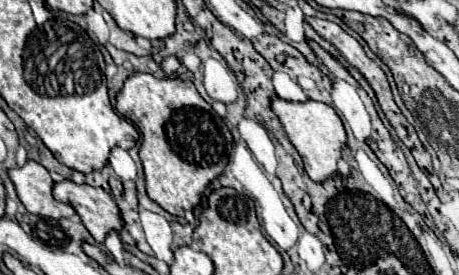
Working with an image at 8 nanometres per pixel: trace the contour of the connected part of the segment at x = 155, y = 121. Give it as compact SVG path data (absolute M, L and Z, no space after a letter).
M133 73L117 93L115 109L141 133L139 157L149 199L171 215L183 215L197 207L205 187L225 169L233 137L221 117L197 93L195 85L183 79L157 79L149 73Z

